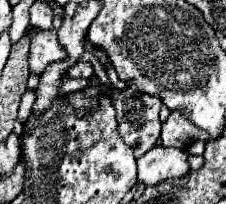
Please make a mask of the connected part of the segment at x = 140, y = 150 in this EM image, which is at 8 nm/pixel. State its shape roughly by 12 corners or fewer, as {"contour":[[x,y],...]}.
{"contour":[[117,92],[119,136],[143,156],[161,134],[163,102]]}

